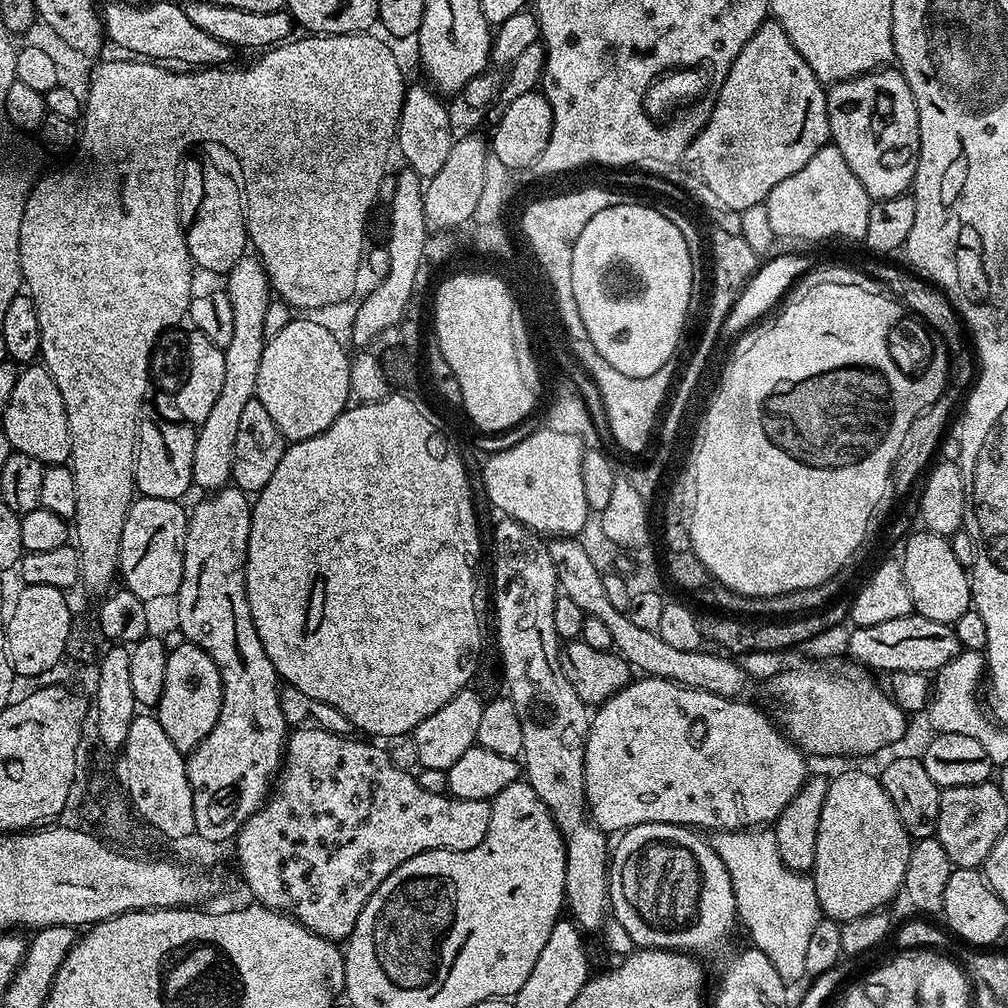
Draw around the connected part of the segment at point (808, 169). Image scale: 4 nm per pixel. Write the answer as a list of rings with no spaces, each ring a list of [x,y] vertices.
[[[832,142],[824,145],[798,170],[798,174],[790,174],[790,178],[782,178],[774,190],[770,190],[764,201],[766,218],[770,218],[770,227],[778,238],[789,236],[792,240],[828,240],[831,236],[841,236],[844,240],[863,241],[866,234],[866,222],[870,219],[873,199],[868,196],[863,184],[854,176],[854,171],[846,164],[846,159],[839,153]]]

